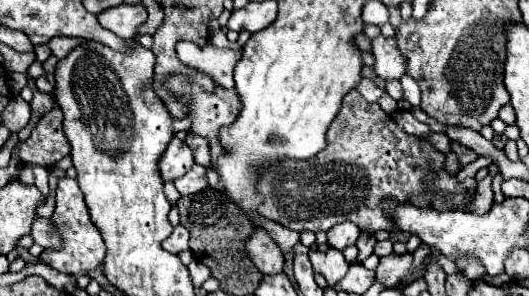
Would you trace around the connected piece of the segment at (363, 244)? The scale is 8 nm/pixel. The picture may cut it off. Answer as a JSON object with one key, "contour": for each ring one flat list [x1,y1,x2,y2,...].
{"contour":[[361,232,361,236,359,236,359,240,357,240,357,248,359,248,359,256,357,256,357,260,359,262,363,262,367,256,371,256,373,254,373,246,375,246,375,238,373,238,373,234,371,232]]}

